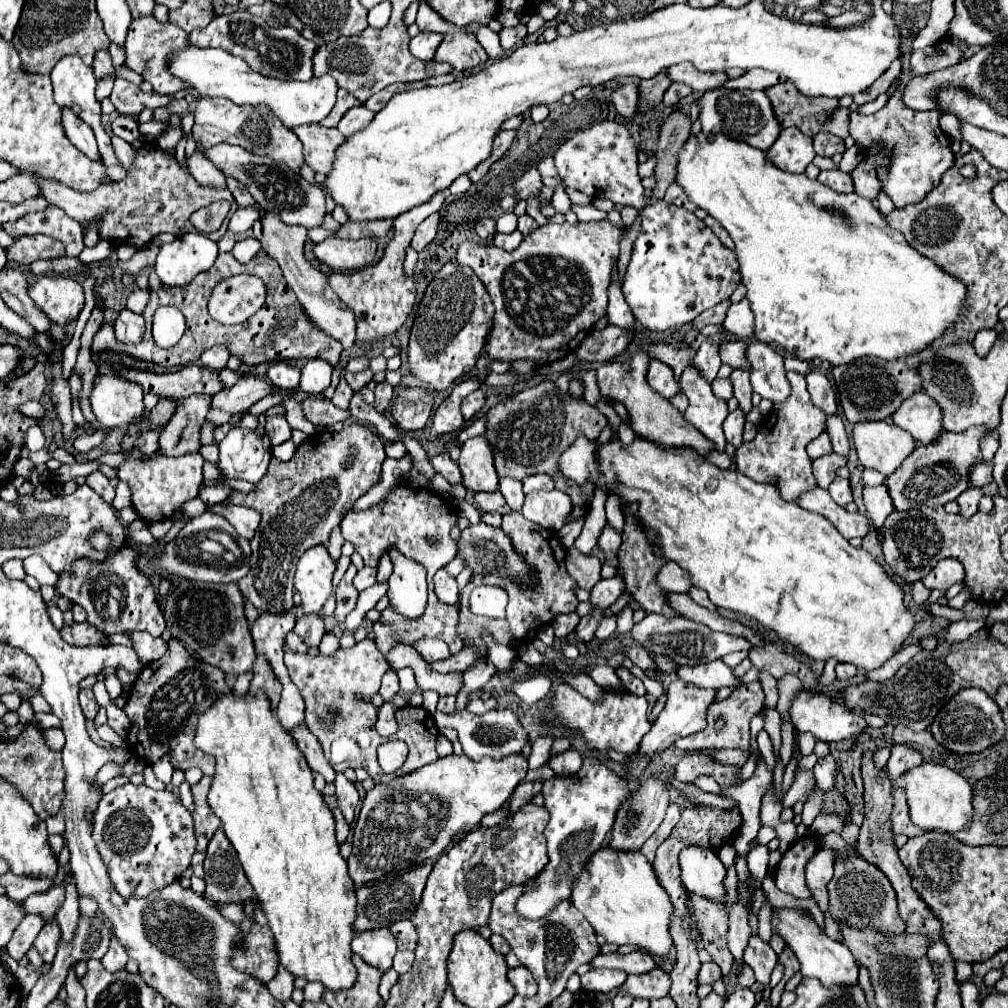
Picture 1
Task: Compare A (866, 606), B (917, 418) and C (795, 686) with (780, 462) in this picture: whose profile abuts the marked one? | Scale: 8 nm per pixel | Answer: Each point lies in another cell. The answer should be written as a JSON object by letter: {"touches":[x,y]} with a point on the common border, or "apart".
{"A":{"touches":[768,483]},"B":"apart","C":"apart"}

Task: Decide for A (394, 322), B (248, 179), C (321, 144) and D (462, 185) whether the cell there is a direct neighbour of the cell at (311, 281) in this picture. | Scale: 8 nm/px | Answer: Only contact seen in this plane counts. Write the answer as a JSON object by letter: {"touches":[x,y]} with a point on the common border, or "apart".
{"A":{"touches":[344,305]},"B":{"touches":[286,222]},"C":"apart","D":"apart"}

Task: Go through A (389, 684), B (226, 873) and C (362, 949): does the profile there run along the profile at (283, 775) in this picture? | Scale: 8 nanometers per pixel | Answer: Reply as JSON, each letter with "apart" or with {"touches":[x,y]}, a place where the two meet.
{"A":"apart","B":{"touches":[239,862]},"C":{"touches":[350,944]}}

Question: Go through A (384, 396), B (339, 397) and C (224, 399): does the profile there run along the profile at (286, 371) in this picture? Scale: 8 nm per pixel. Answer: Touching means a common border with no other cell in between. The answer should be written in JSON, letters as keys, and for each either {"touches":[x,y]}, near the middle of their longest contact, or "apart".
{"A":"apart","B":"apart","C":{"touches":[269,382]}}

